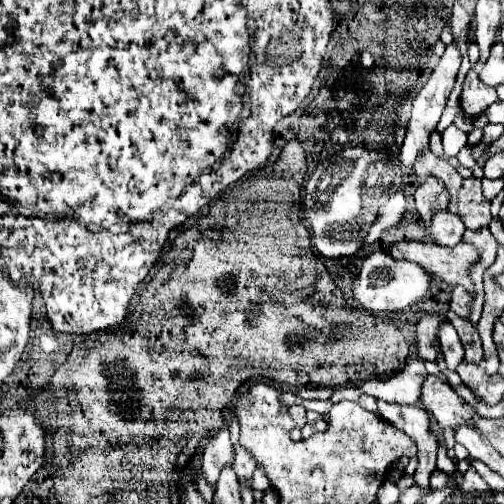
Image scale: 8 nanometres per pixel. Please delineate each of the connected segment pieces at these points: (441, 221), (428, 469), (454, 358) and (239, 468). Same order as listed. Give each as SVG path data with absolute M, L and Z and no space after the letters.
M438 211L432 219L432 227L430 227L430 237L438 243L438 245L456 245L462 241L466 227L462 223L462 219L458 215L452 215L448 211Z
M378 401L380 415L392 423L396 429L410 435L410 439L418 447L418 469L414 473L416 485L424 491L430 489L428 479L432 471L436 469L436 455L440 449L438 429L436 421L430 417L430 413L416 405L394 405L386 401Z
M444 323L440 327L440 345L442 345L442 353L444 353L444 363L450 371L456 369L458 363L462 363L464 359L464 347L458 339L456 329L450 323Z
M236 445L236 465L234 465L234 471L236 471L236 477L242 485L246 485L250 491L254 491L252 487L252 473L256 469L256 461L250 457L250 453Z

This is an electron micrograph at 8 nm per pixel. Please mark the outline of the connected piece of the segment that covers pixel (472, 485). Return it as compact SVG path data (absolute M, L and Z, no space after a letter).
M474 469L466 471L466 481L464 485L460 487L462 493L474 493L474 491L480 491L480 493L488 493L490 491L490 485L486 481L482 481L480 475L474 473Z

